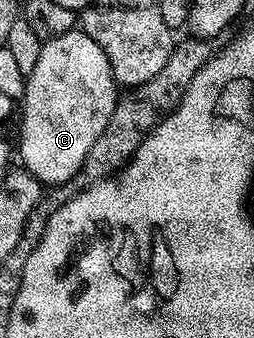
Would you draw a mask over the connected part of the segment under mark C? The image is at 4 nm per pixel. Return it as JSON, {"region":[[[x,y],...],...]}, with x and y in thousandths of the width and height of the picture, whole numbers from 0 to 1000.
{"region":[[[291,83],[181,121],[154,154],[154,180],[98,234],[98,287],[79,305],[79,488],[181,553],[283,541],[283,527],[323,512],[358,426],[406,402],[406,379],[421,379],[421,355],[437,355],[437,331],[453,331],[465,299],[469,257],[445,231],[437,189],[406,142],[390,142],[390,130],[374,130],[374,118],[358,118],[331,89]]]}

